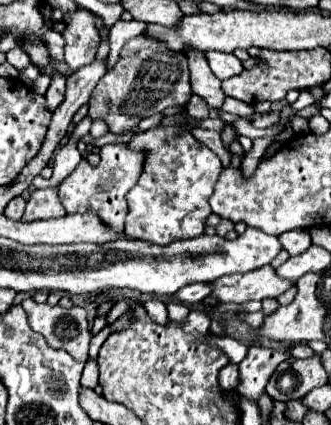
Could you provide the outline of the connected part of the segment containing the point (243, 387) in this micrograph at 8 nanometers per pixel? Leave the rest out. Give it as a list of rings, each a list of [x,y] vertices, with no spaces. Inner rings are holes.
[[[253,344],[249,348],[249,354],[245,356],[245,360],[239,364],[241,384],[235,392],[245,398],[259,400],[259,396],[265,390],[265,384],[269,382],[271,374],[275,372],[275,368],[289,358],[293,358],[289,352],[275,352],[261,344]]]

